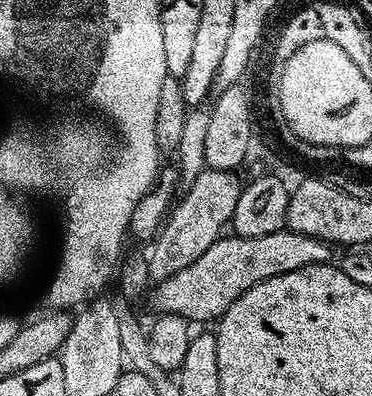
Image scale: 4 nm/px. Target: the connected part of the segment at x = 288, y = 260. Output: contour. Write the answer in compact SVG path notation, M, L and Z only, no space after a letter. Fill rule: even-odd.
M290 230L261 234L261 238L220 237L217 242L213 242L213 246L209 246L209 250L205 250L205 254L201 254L201 258L197 258L197 262L185 266L185 270L179 270L169 278L158 281L150 289L149 301L151 300L152 306L156 308L154 310L156 313L183 316L196 325L203 326L206 325L203 324L206 320L218 321L219 317L225 314L225 310L229 310L229 306L233 306L233 302L237 302L237 298L241 298L245 290L253 290L257 282L265 282L265 278L277 278L277 274L289 274L289 270L301 270L305 266L328 263L332 259L331 252L333 252L332 245L325 241Z

